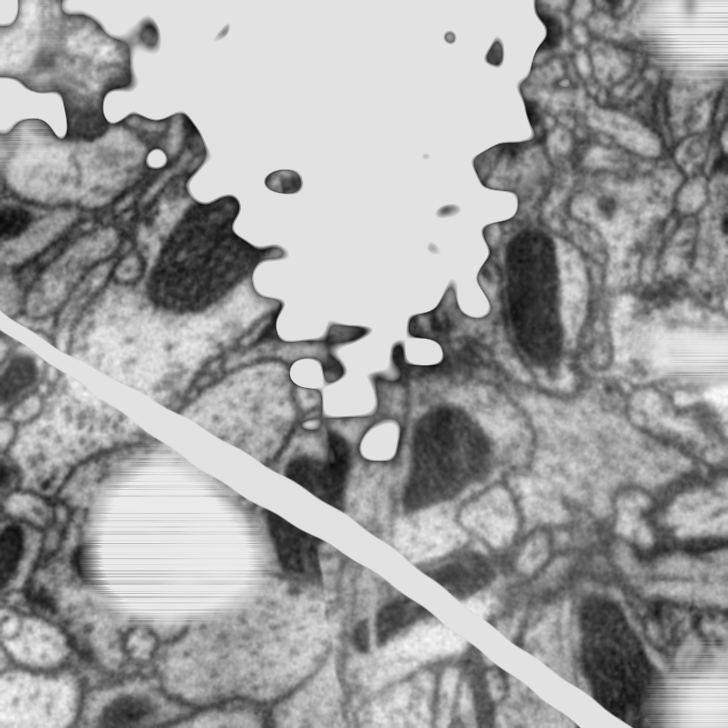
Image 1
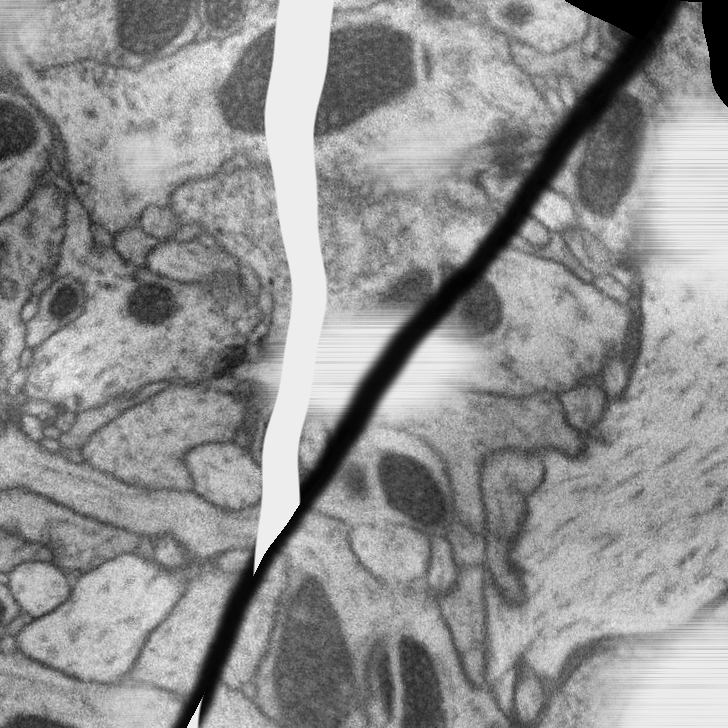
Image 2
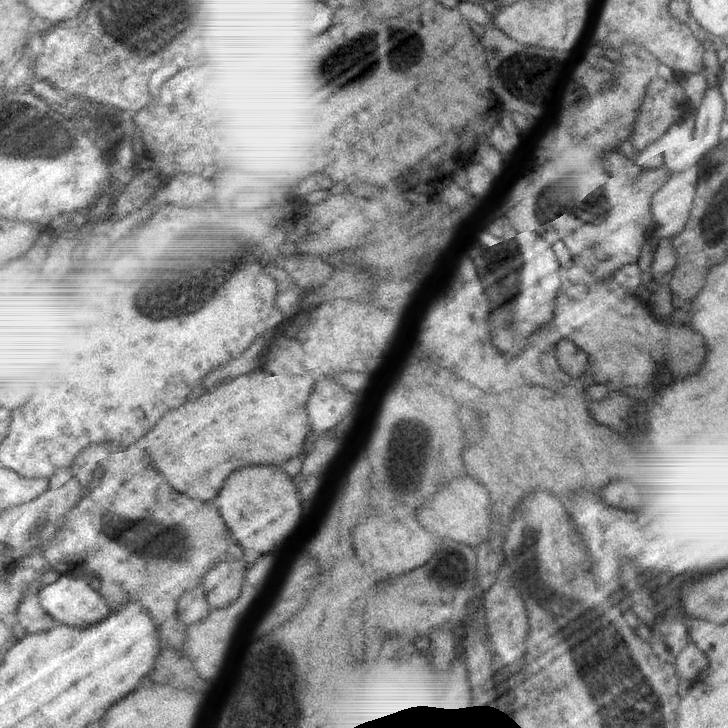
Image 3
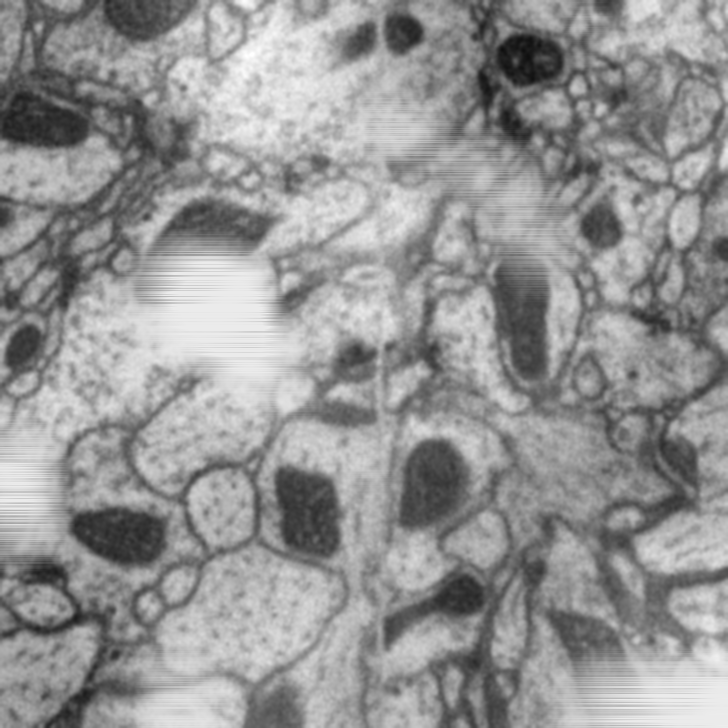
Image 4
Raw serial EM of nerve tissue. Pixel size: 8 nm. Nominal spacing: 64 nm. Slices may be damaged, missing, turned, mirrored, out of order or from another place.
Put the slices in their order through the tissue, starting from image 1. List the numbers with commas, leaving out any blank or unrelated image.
1, 4, 3, 2

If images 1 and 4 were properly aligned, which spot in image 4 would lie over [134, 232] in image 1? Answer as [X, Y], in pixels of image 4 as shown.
[122, 228]

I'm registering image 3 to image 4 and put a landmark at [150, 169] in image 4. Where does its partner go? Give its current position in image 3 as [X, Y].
[148, 182]

